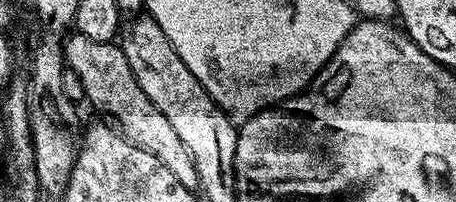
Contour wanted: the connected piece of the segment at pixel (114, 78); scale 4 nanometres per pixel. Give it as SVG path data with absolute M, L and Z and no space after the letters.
M73 32L63 42L63 47L67 68L82 79L87 104L109 113L115 128L123 133L124 138L142 151L150 151L154 159L159 159L174 174L174 179L196 183L198 170L194 167L194 159L190 159L190 151L186 151L182 138L167 121L166 115L162 115L162 111L150 103L146 91L138 87L138 79L134 79L134 71L130 71L130 63L126 63L126 55L119 44L86 39L86 35Z

